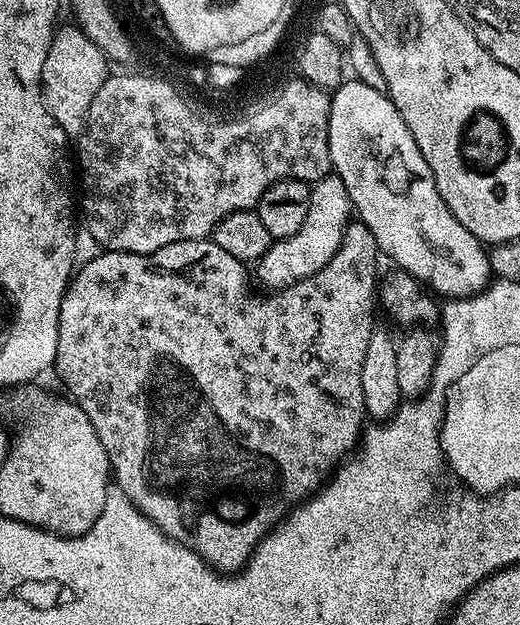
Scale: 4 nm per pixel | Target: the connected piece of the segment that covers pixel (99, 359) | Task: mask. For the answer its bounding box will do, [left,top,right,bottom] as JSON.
[54,220,378,572]

